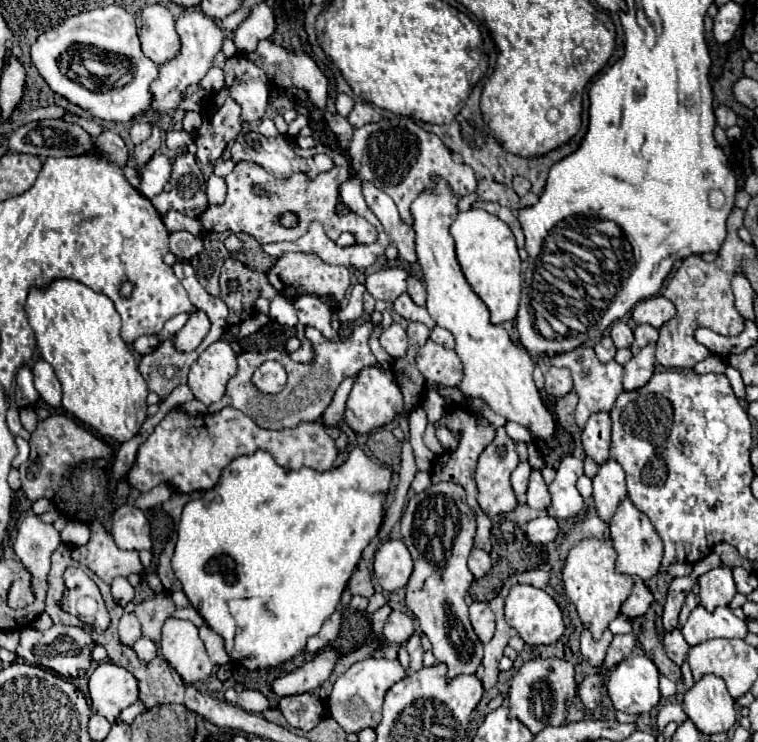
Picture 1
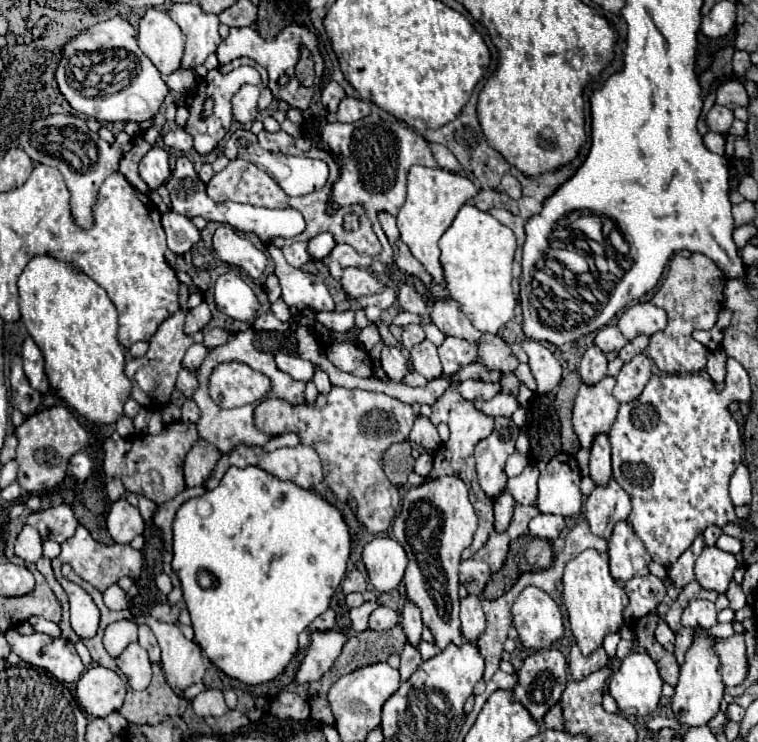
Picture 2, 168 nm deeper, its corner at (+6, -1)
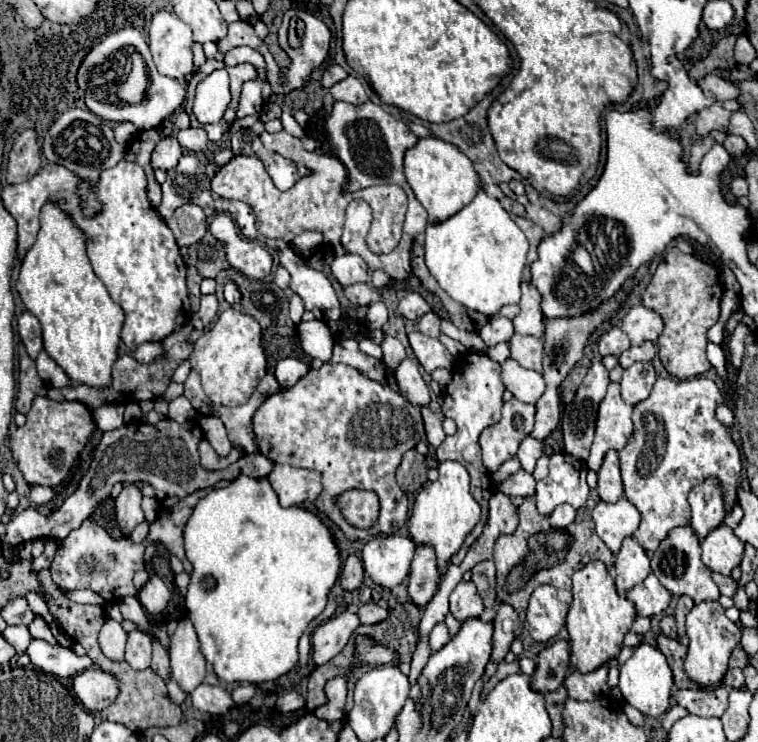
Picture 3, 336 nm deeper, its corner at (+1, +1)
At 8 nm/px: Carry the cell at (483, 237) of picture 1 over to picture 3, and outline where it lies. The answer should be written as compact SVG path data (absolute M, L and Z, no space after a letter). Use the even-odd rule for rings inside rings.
M478 191L472 203L444 223L428 225L424 249L426 267L434 279L464 307L492 319L504 305L520 301L520 281L526 265L528 239L502 209L498 199L488 197L484 191Z

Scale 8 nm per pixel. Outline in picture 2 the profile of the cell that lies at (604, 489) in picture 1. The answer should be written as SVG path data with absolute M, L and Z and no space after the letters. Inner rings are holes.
M615 479L607 487L595 487L585 503L585 517L591 533L603 539L611 537L615 523L625 521L631 513L631 499Z

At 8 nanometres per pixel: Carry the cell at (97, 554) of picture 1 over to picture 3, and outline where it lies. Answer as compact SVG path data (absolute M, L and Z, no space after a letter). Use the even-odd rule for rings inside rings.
M90 519L58 543L58 553L50 565L52 579L62 589L92 589L108 603L118 603L126 595L136 595L132 579L140 569L144 569L144 543L132 543L130 537L116 541Z

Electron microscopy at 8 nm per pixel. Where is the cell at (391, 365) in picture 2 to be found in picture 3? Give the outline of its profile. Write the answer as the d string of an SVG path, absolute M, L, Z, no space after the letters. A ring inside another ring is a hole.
M404 359L396 371L394 371L394 377L398 381L398 387L402 391L402 395L416 407L420 405L428 405L430 403L430 389L428 385L424 383L418 367L410 361L410 359Z

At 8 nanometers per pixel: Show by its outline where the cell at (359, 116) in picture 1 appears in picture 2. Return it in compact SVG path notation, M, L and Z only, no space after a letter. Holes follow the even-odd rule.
M345 97L345 99L341 99L339 109L337 109L337 121L353 123L353 121L359 121L361 117L365 117L369 113L371 113L369 103L355 99L355 97Z

